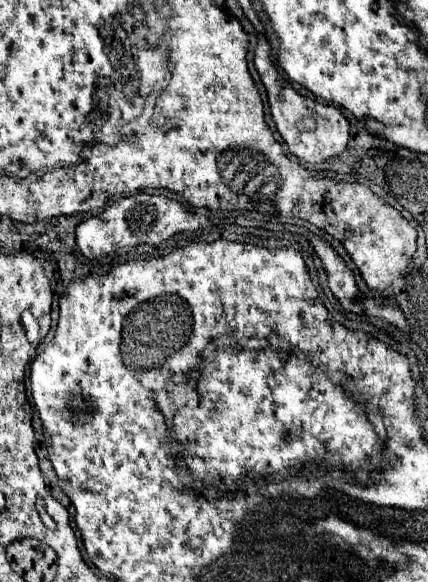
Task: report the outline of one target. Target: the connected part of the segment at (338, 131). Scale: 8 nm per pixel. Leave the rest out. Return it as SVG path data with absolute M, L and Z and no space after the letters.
M266 48L254 54L254 66L260 74L260 80L268 92L268 102L270 102L270 112L276 122L276 130L284 138L288 150L298 156L300 160L306 162L324 162L332 156L338 156L344 152L348 144L348 130L350 124L342 116L342 112L330 104L320 104L312 98L300 96L290 84L282 86L278 84L278 72L270 62L270 54Z

